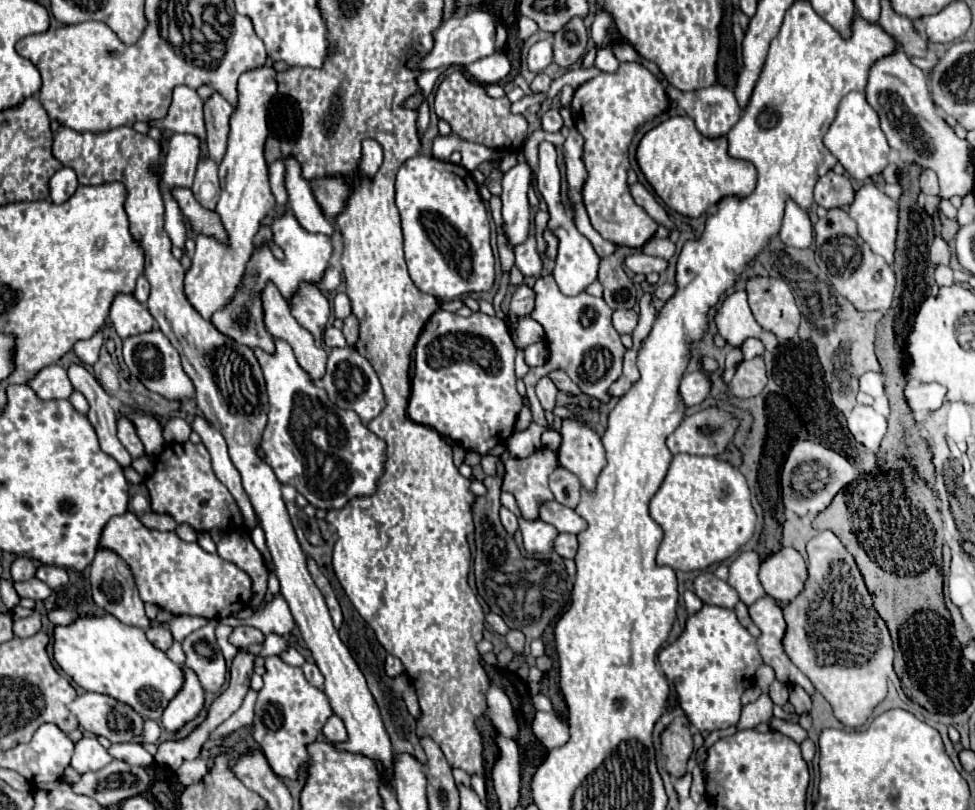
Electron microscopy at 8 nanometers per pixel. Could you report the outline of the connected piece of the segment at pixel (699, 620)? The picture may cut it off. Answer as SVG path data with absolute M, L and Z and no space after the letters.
M704 604L696 614L690 614L686 618L686 626L678 640L666 648L660 650L658 654L660 666L666 674L666 678L674 684L678 700L686 716L690 716L690 722L700 730L726 730L728 726L734 726L740 718L740 696L746 688L754 684L754 672L762 664L762 656L756 646L756 638L750 636L750 632L738 622L736 612L732 608L720 608L720 606L710 606Z

